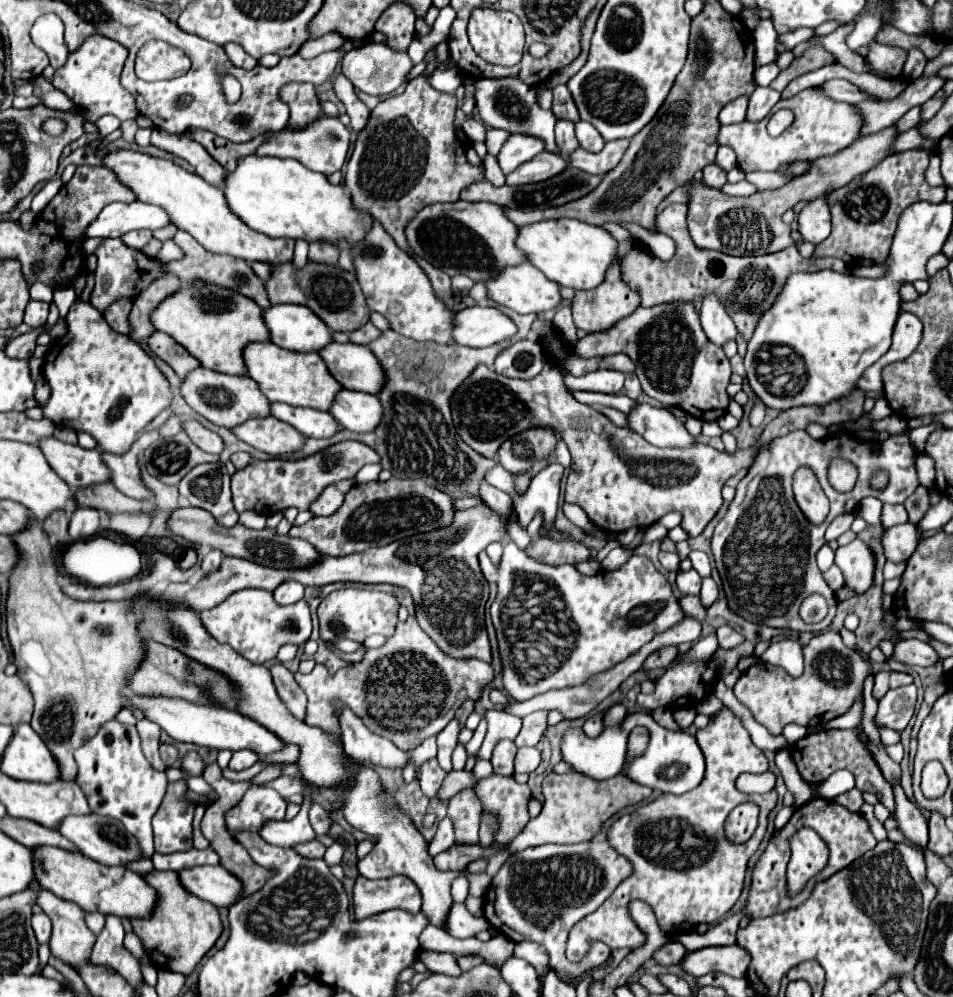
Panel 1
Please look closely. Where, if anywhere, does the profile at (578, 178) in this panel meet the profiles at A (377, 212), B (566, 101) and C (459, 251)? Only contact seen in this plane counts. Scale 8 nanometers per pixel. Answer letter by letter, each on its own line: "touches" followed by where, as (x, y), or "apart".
A: touches (469, 186)
B: apart
C: touches (481, 201)

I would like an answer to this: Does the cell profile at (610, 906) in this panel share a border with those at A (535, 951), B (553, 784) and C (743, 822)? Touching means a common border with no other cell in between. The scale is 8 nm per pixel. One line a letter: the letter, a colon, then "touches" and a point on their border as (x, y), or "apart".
A: apart
B: touches (643, 802)
C: touches (729, 813)

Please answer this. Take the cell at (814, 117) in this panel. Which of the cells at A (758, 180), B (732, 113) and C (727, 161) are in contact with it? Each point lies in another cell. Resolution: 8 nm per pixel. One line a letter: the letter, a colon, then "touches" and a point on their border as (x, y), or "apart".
A: touches (760, 170)
B: touches (733, 123)
C: touches (733, 151)

